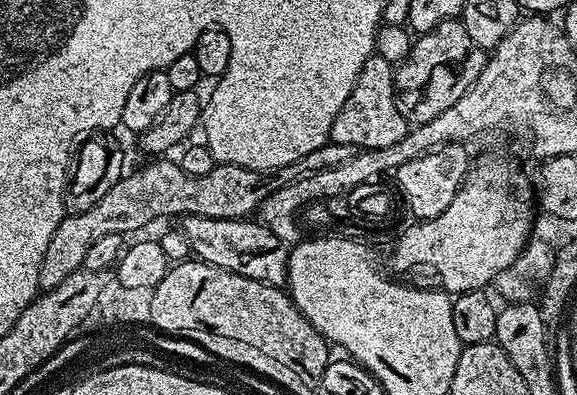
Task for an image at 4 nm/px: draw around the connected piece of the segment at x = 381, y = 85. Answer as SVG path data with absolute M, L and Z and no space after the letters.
M373 54L361 69L349 101L341 105L337 121L333 121L330 142L337 145L349 145L356 149L385 149L385 145L397 145L405 137L409 124L395 104L395 67L385 57Z

